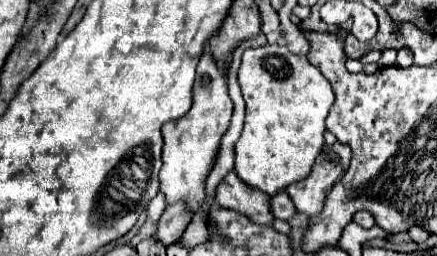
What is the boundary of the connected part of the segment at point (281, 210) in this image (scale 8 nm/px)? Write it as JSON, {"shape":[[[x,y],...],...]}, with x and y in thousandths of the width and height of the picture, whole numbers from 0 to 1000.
{"shape":[[[652,746],[629,754],[629,762],[616,777],[616,801],[620,801],[620,832],[625,832],[629,855],[657,863],[657,855],[666,855],[666,848],[680,832],[675,809],[666,801],[666,777],[652,762]]]}

